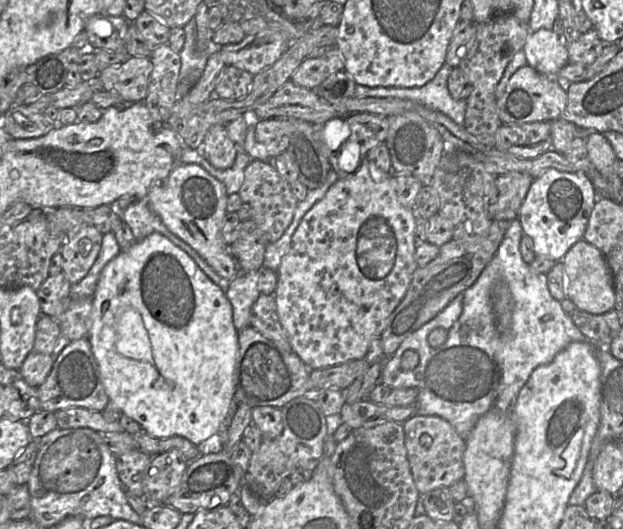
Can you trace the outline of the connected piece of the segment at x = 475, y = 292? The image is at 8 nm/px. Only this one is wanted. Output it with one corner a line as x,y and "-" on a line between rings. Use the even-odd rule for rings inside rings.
518,218
512,220
495,255
484,267
484,269
482,270
478,278
475,280
475,282
470,287
468,287
463,292
463,294
458,294
455,298
453,298
449,302
449,304
442,311
440,311
433,319
431,319
430,321
422,325
419,329
417,329
412,334
410,334
408,337
406,337
401,342
395,353
386,360
386,363
383,365
380,371
379,383
387,387
390,387
392,389
415,388
417,390
418,395
415,401
416,415
422,415
422,416
434,415
445,419
447,422
449,422
449,424
455,429
457,434
464,441
468,438
470,432
474,428
478,419
482,415
484,415
487,411
489,411
491,408
496,407
501,411
512,411
517,396
519,394
519,391
521,390
523,385
527,382
529,376
531,375
532,371
536,367
550,363
555,357
555,355
558,352
560,352
562,349
564,349
568,344
572,342
581,342
587,340
587,338
581,333
581,331
573,323
572,319
570,318
570,314
566,314
563,311
560,301
554,299
549,293
547,287
547,275
544,273
533,272
529,267
529,265
526,262
524,262
524,260
522,259
520,253
520,242
523,235
524,233
521,227
520,220
-
498,282
504,282
507,285
513,298
513,309
512,309
512,315
511,315
511,320
510,320
507,334
500,334
498,332
494,313
493,313
492,289
494,285
-
435,328
443,328
447,330
446,341
437,348
431,347
427,340
429,333
-
406,350
413,350
418,355
419,358
418,364
413,369
404,369
401,367
401,356

